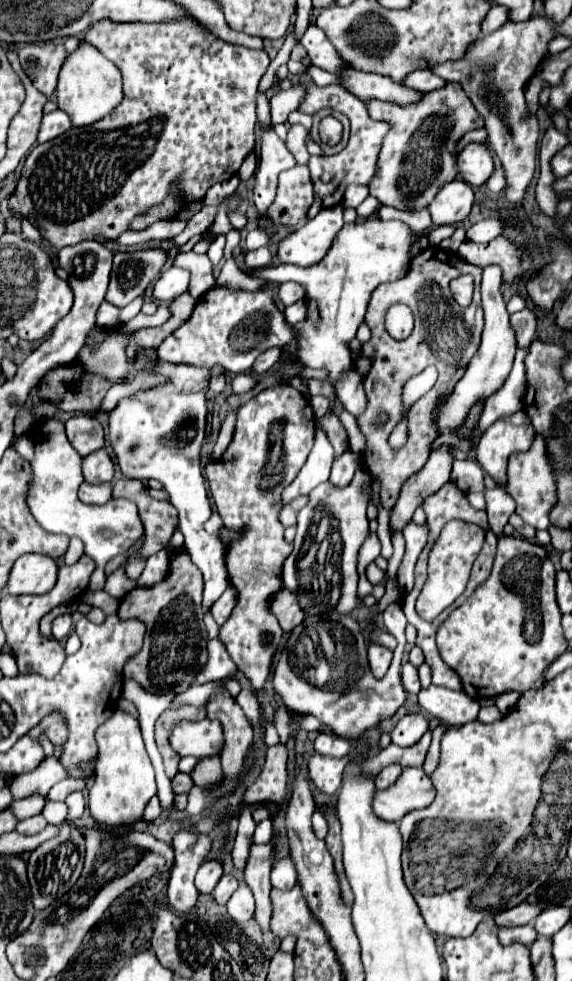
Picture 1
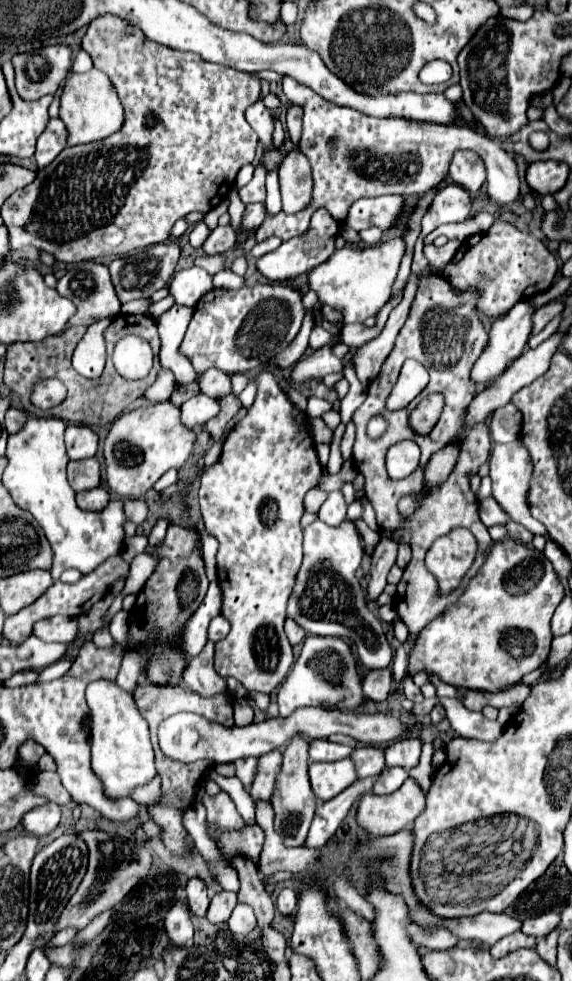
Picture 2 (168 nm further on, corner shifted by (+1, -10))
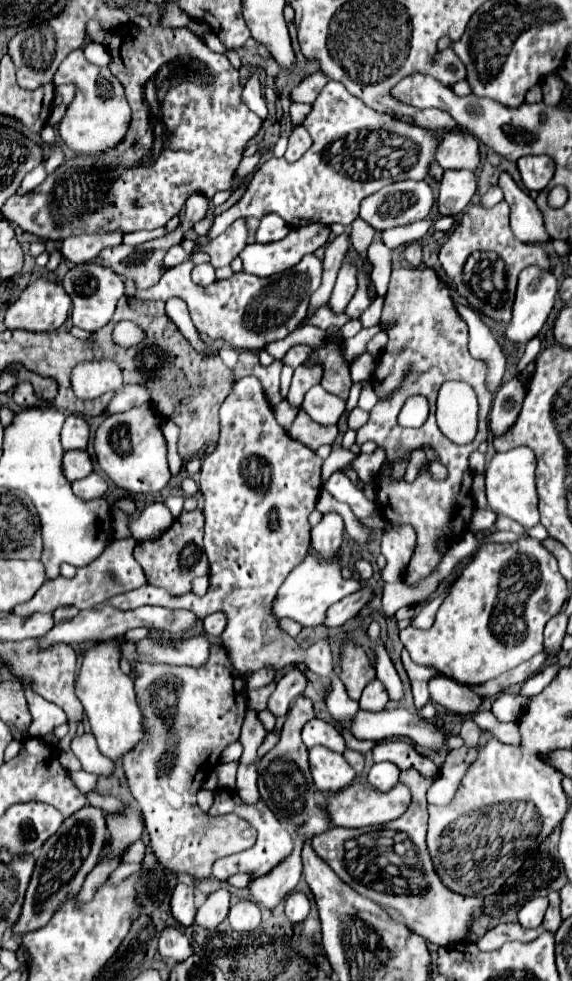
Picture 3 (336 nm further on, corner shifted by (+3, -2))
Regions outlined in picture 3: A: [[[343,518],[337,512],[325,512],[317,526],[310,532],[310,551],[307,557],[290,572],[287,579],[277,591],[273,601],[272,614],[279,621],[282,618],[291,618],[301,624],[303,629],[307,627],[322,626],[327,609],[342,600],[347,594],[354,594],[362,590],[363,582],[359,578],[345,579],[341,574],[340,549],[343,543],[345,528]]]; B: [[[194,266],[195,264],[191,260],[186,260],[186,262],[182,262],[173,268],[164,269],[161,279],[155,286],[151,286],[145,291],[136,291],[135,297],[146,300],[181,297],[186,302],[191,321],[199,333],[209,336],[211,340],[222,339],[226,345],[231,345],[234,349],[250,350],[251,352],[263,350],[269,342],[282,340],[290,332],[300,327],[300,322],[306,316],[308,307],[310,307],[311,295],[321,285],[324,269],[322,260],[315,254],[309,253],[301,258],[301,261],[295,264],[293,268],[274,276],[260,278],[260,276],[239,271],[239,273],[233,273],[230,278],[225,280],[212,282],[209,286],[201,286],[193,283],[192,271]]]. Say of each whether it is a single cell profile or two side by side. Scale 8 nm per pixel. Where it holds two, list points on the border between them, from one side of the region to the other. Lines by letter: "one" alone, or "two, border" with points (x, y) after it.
A: two, border (311, 550), (314, 556), (323, 560), (335, 554), (338, 555)
B: one

